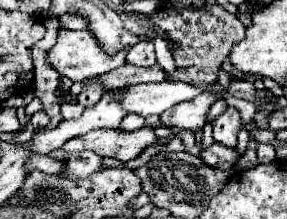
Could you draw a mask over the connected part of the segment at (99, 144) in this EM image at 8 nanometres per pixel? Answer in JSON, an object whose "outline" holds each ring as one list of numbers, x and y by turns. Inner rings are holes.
{"outline":[[143,126,139,130,127,132,127,130,113,130,113,128,99,128,93,132,87,132,85,136,77,136,69,142,65,142,67,152,79,152,79,150,93,150,101,156,117,158,121,162,129,162,137,158,145,148,159,146,157,134,153,126]]}

